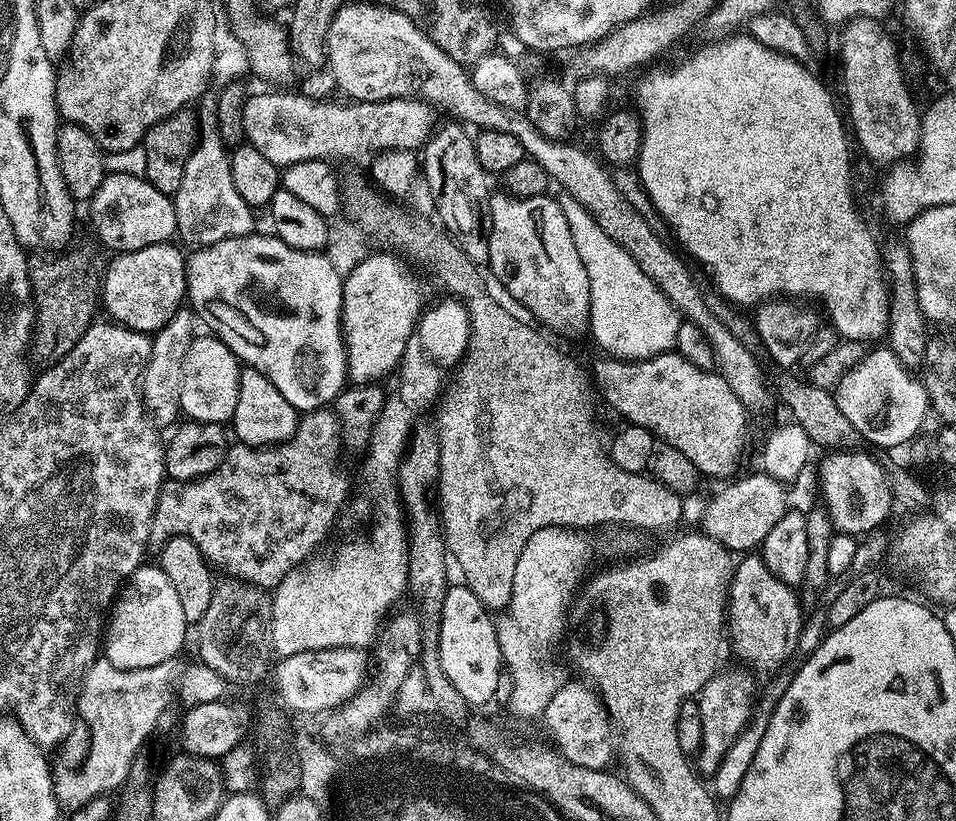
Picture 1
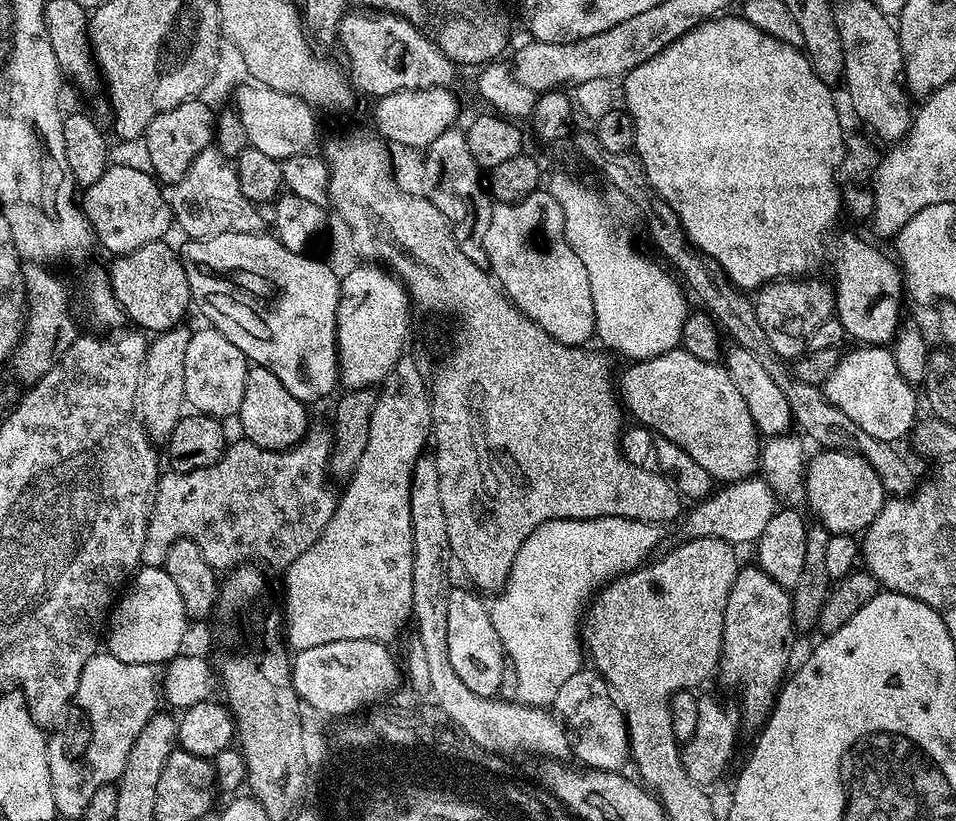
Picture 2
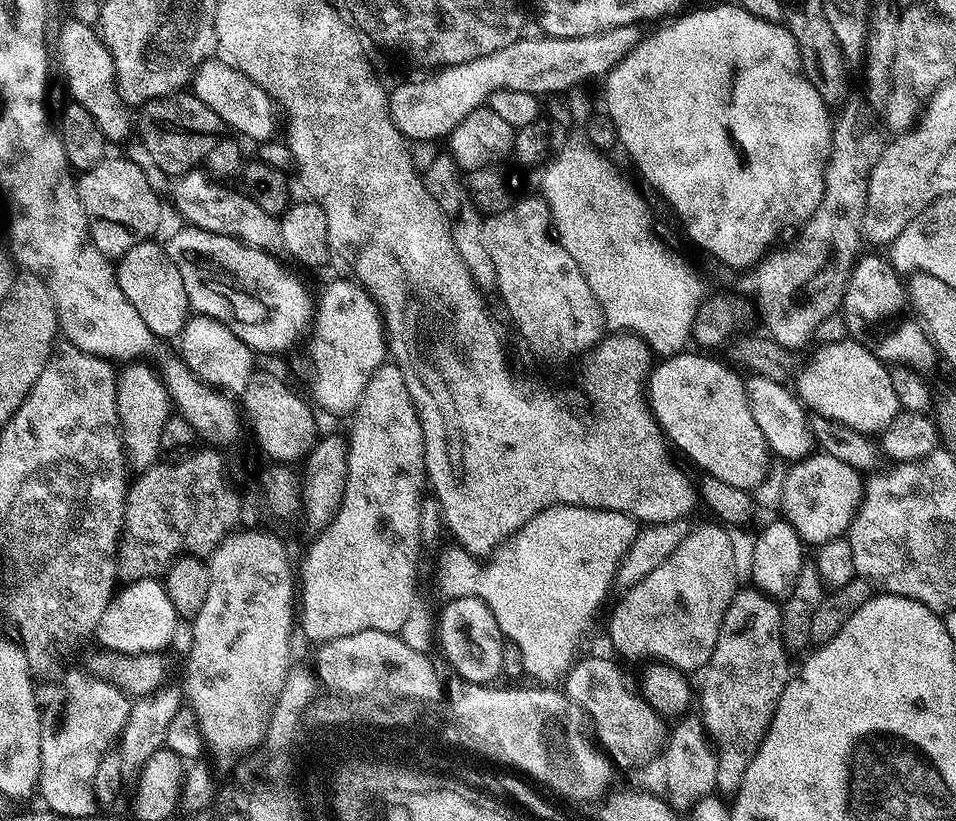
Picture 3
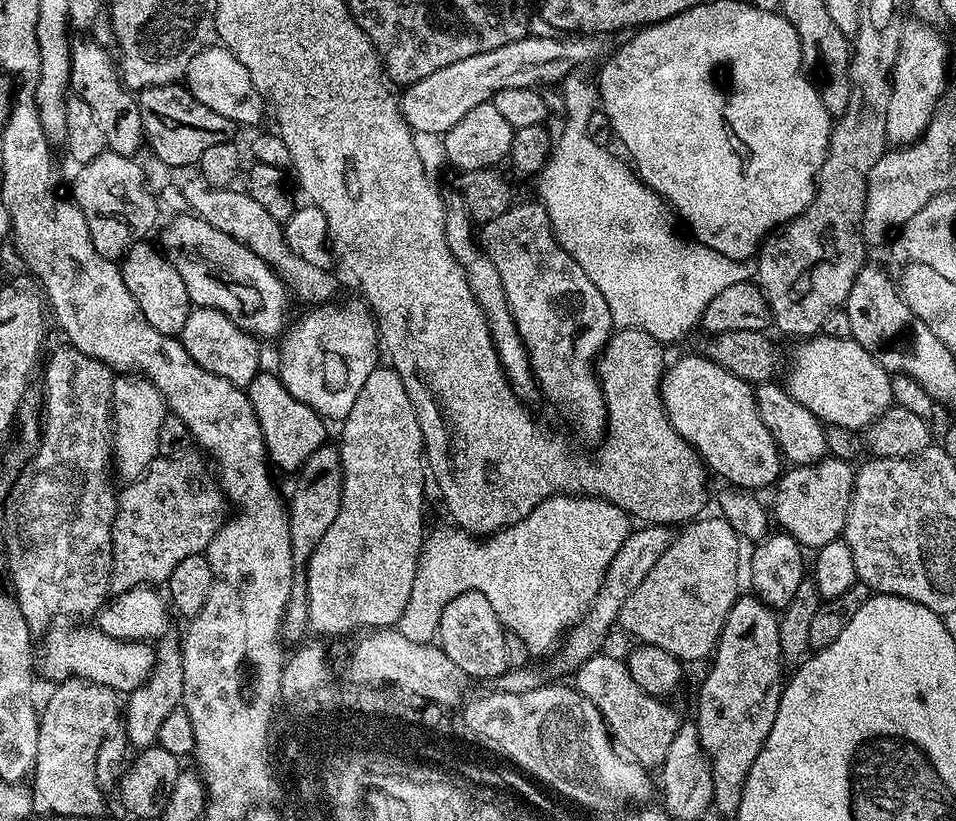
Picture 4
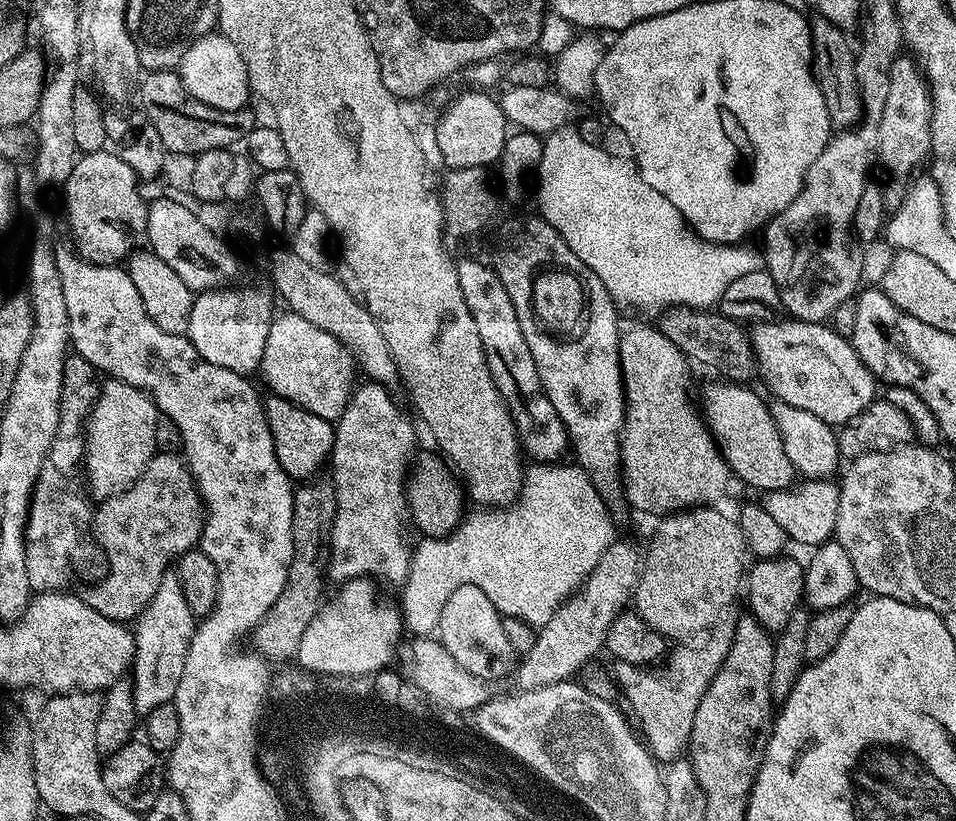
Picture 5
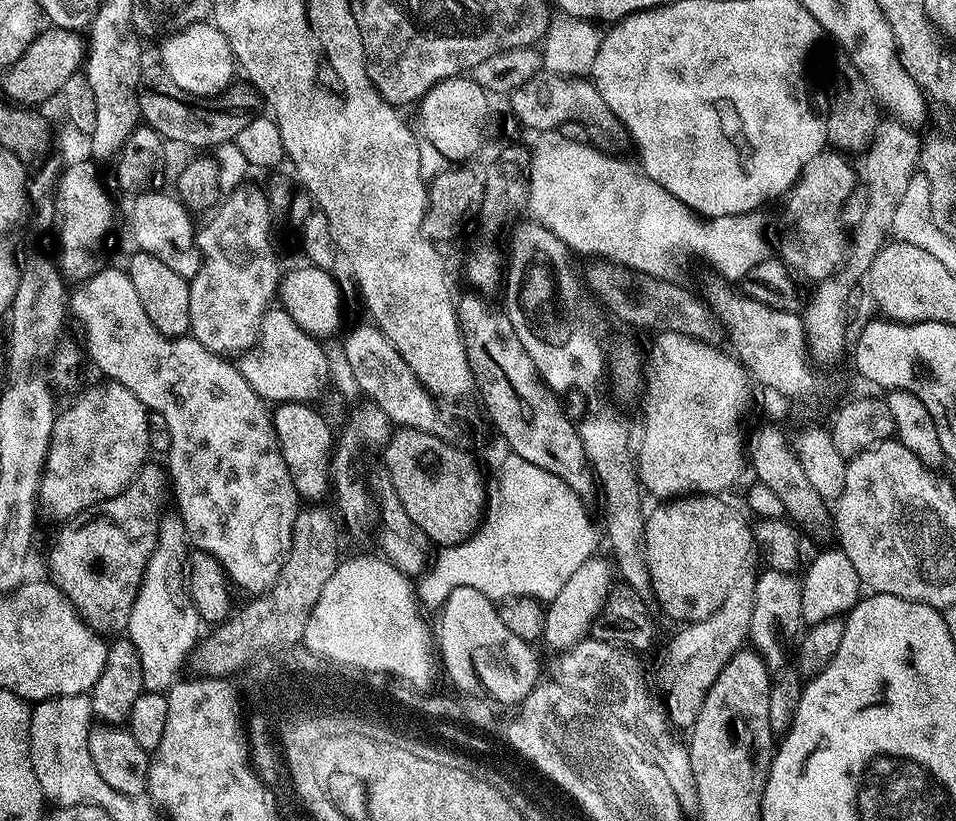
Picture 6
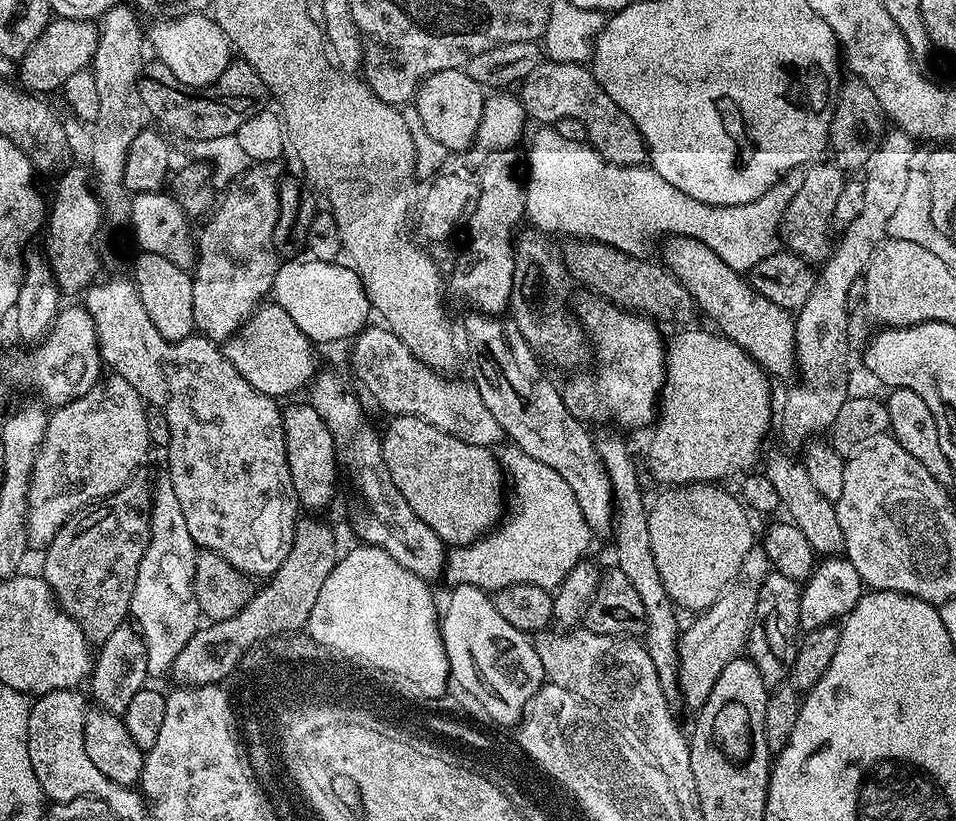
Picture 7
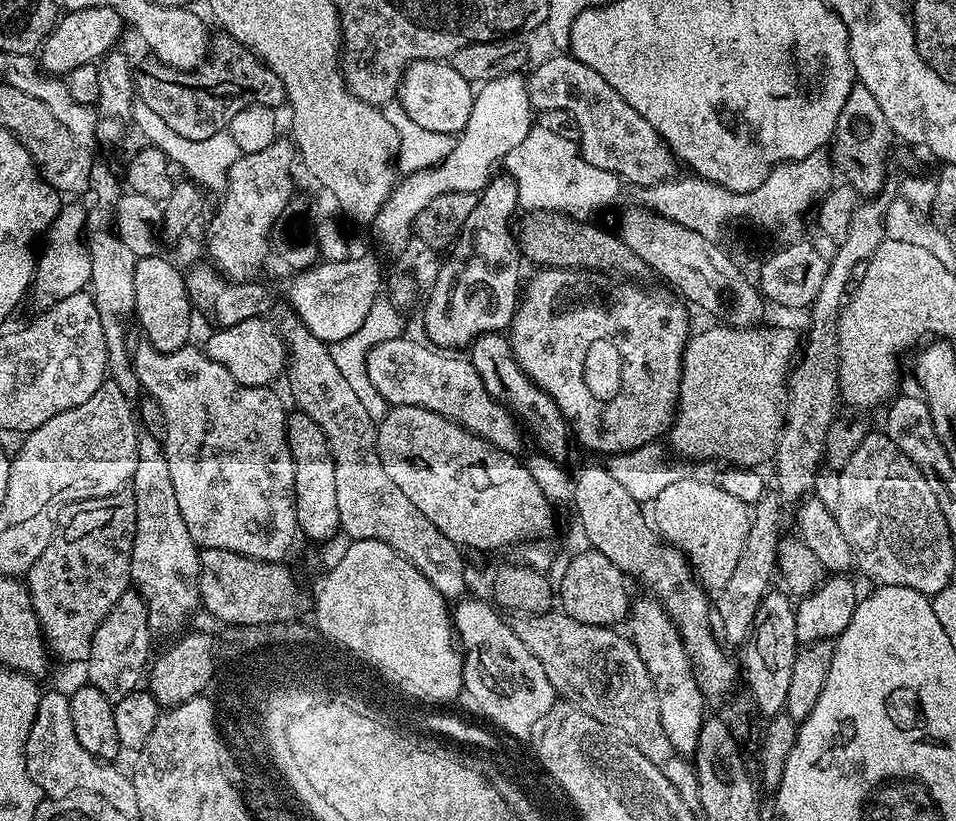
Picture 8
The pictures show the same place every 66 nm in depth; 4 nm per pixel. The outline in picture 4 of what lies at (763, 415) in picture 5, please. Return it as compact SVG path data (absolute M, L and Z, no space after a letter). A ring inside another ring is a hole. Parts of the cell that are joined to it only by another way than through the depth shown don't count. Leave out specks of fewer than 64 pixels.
M702 354L684 356L667 365L664 378L660 381L660 400L664 404L664 413L674 430L695 450L704 461L709 473L721 476L729 485L757 490L777 483L781 475L782 457L776 447L776 439L766 430L762 418L756 409L756 394L753 385L738 378L730 370L718 366L713 360Z

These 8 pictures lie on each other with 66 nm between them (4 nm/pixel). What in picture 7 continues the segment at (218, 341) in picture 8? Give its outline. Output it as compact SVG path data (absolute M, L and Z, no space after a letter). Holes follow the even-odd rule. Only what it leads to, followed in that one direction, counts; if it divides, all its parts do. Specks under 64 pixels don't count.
M275 302L257 308L239 334L223 341L222 351L225 360L231 362L234 370L238 370L254 390L273 398L288 396L299 388L300 391L307 389L317 367L317 349L312 341L294 326L294 318Z

